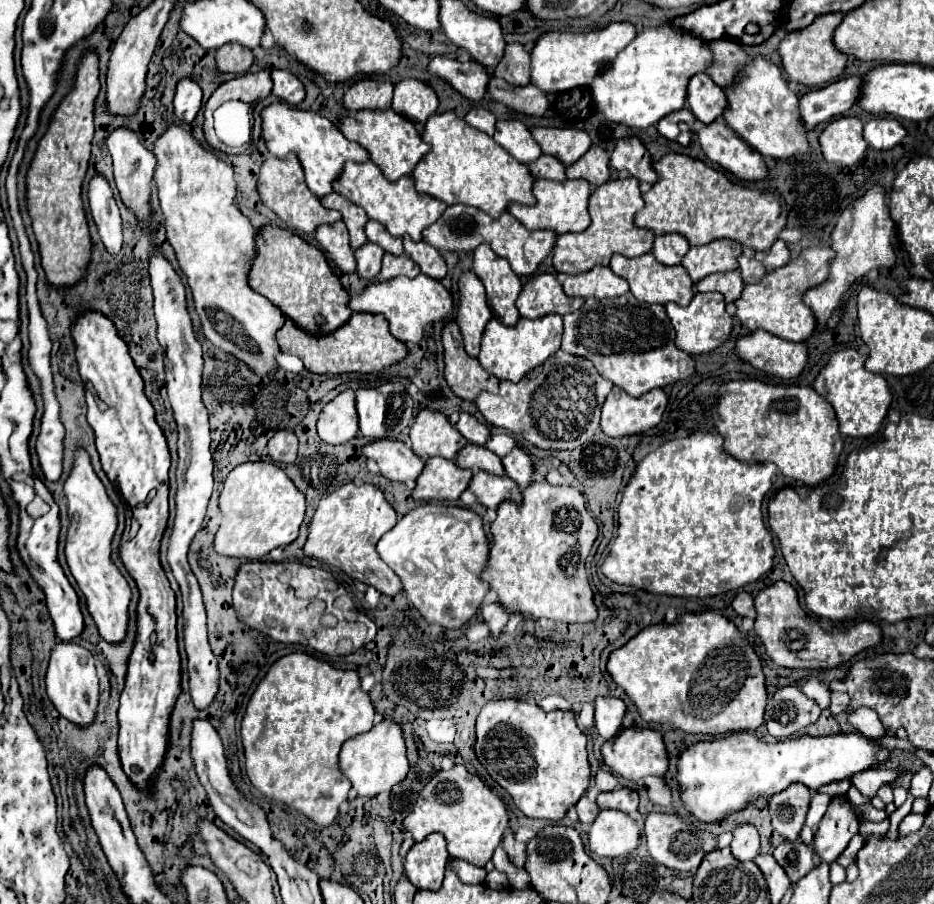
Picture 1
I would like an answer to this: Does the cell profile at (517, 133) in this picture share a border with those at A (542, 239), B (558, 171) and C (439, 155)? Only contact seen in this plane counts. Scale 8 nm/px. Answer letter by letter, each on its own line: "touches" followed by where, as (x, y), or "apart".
A: apart
B: touches (535, 160)
C: touches (508, 152)

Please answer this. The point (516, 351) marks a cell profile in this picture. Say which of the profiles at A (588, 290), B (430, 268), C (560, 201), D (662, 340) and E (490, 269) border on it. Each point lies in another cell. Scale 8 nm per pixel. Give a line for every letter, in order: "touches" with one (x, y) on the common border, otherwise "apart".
A: apart
B: apart
C: apart
D: touches (563, 331)
E: touches (505, 324)

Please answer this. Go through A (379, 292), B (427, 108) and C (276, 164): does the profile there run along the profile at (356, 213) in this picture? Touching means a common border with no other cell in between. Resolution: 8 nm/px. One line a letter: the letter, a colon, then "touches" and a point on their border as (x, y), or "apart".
A: apart
B: apart
C: touches (330, 209)

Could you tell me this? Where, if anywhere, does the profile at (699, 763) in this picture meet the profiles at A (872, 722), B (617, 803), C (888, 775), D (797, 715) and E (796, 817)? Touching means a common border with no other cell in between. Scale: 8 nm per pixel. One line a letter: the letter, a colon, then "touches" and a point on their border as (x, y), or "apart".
A: touches (863, 735)
B: apart
C: touches (860, 771)
D: touches (784, 739)
E: touches (791, 784)

